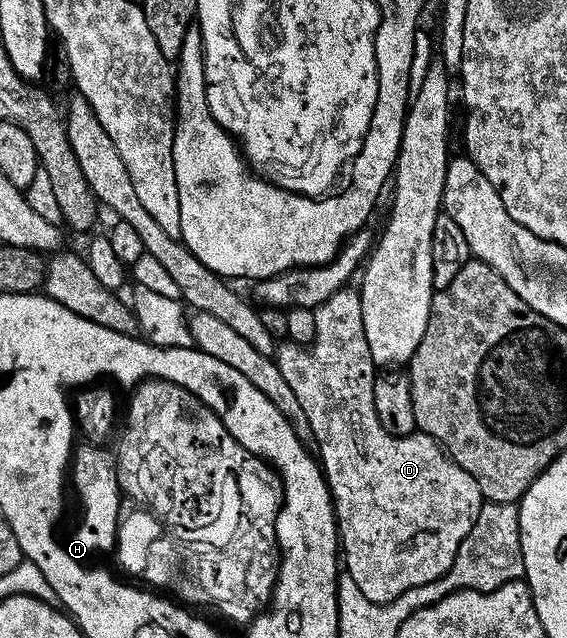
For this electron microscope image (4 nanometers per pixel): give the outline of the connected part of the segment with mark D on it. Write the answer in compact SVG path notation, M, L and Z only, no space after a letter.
M348 287L337 291L337 295L329 296L318 308L315 314L315 338L311 341L309 348L295 344L287 339L276 348L273 356L279 365L281 375L285 375L285 383L289 383L289 388L293 395L297 395L297 400L301 403L301 408L305 410L305 419L309 419L309 427L315 436L314 448L319 448L317 452L318 460L321 462L324 477L327 478L327 485L331 488L331 501L335 504L335 522L339 524L339 544L341 546L341 561L345 566L346 576L351 577L357 583L357 588L361 590L372 603L387 605L391 601L396 601L405 591L419 591L422 585L431 585L438 577L447 577L449 567L453 567L453 559L457 559L457 547L473 531L473 523L477 523L477 515L481 511L485 500L481 487L477 487L477 479L469 475L455 461L451 460L443 451L443 446L439 445L429 435L418 431L407 434L404 437L394 437L377 419L377 413L373 405L373 387L377 376L377 366L373 355L369 355L369 343L365 340L365 323L361 323L361 299L354 288Z

